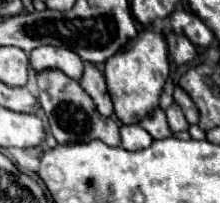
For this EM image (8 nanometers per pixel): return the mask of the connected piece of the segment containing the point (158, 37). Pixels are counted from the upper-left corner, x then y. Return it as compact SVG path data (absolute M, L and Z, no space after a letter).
M142 30L136 38L132 38L132 42L128 42L128 46L106 60L106 86L114 104L114 112L122 124L138 124L144 116L158 108L158 98L168 76L168 68L166 40L162 34L152 30Z

